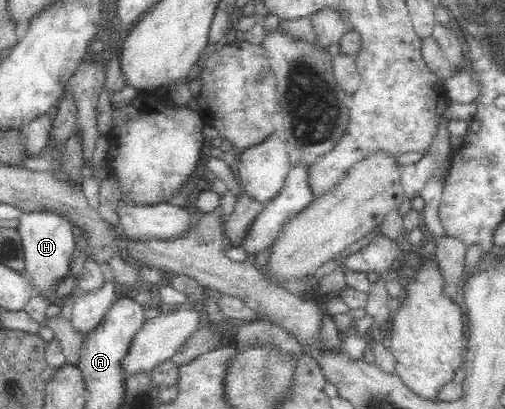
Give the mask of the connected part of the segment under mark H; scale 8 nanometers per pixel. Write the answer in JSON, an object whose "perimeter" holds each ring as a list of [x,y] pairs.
{"perimeter":[[[23,213],[18,218],[16,227],[22,241],[22,254],[30,295],[43,299],[43,303],[53,304],[58,301],[57,287],[65,277],[70,275],[72,251],[76,245],[73,234],[73,223],[54,213]]]}

